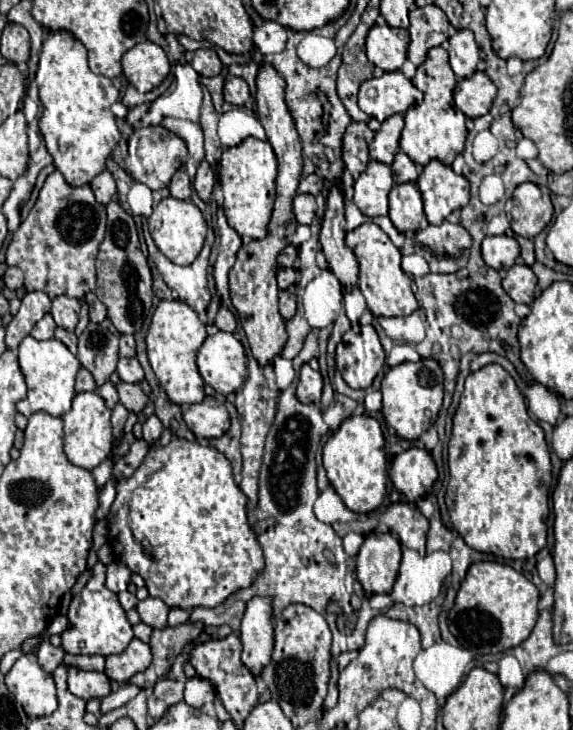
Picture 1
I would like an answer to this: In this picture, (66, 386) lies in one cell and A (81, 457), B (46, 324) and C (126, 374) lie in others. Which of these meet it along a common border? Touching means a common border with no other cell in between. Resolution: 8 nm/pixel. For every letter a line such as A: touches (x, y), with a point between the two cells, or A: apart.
A: touches (70, 406)
B: touches (39, 339)
C: apart

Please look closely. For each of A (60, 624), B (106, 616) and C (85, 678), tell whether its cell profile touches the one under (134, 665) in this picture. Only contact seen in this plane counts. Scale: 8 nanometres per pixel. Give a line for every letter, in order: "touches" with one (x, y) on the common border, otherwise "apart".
A: apart
B: touches (122, 650)
C: touches (108, 678)

